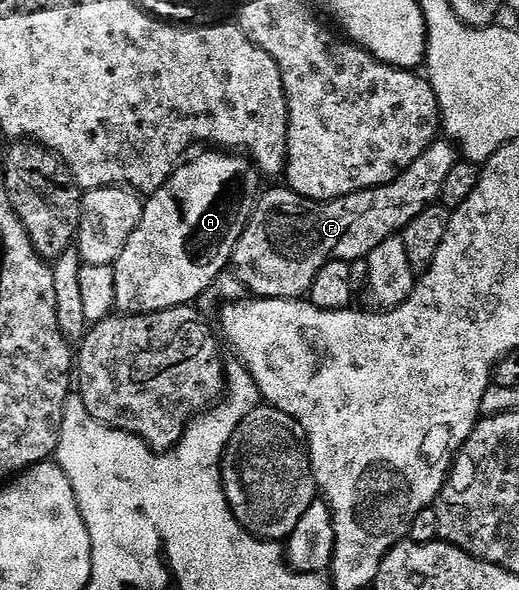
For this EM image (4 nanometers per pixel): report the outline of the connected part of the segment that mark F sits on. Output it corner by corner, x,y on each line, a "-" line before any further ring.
436,140
399,178
330,202
313,202
289,188
263,189
235,241
233,277
251,295
260,298
301,299
324,264
353,264
365,259
385,238
395,237
420,212
435,205
442,197
448,172
459,160
453,142

